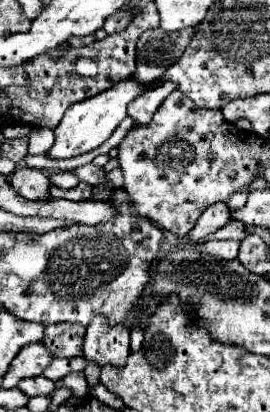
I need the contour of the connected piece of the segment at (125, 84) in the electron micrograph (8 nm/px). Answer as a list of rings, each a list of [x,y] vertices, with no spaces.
[[[123,79],[119,81],[119,85],[113,85],[103,93],[87,101],[79,101],[79,105],[71,105],[71,109],[67,109],[67,113],[63,115],[63,121],[55,129],[53,147],[45,155],[49,159],[71,159],[97,149],[111,137],[115,127],[125,119],[129,101],[133,101],[139,93],[143,93],[143,89],[149,89],[149,87],[151,85],[139,85],[135,79]]]

